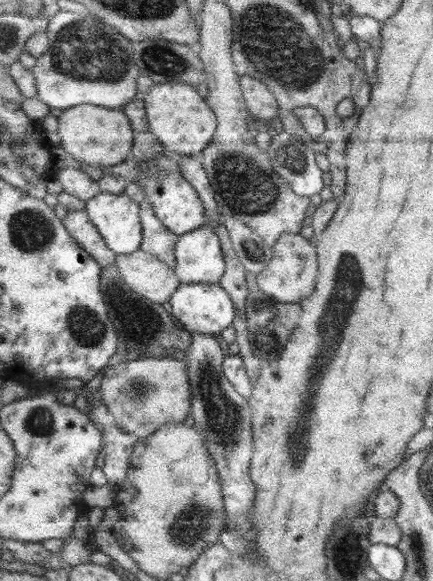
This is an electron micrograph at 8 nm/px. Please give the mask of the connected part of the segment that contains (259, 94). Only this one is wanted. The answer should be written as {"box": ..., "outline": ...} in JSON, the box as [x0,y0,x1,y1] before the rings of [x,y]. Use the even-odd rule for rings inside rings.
{"box":[242,76,280,124],"outline":[[[242,76],[242,90],[246,95],[250,112],[256,118],[264,120],[267,124],[273,118],[279,117],[280,105],[269,86],[253,76]]]}

